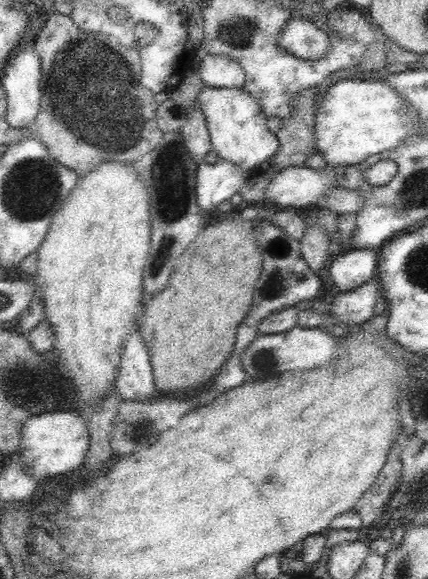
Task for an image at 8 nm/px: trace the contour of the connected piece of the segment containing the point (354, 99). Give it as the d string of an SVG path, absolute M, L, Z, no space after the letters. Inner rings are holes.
M338 79L331 81L321 101L314 123L314 143L328 168L356 165L368 156L396 149L410 135L412 116L398 92L388 82L372 79Z

